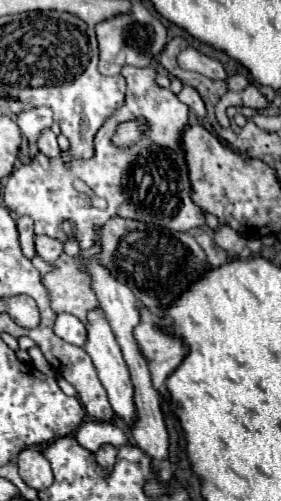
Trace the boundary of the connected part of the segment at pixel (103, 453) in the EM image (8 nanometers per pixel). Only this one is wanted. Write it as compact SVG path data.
M102 446L94 456L96 456L98 466L100 466L102 470L110 472L110 470L114 468L114 464L116 464L116 454L118 454L118 450L116 450L114 446Z

